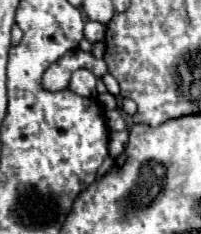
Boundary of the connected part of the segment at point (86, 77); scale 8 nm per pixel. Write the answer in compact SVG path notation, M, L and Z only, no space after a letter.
M77 69L77 71L71 75L69 89L75 91L77 95L81 95L81 97L95 99L95 97L97 97L95 83L97 83L97 77L95 77L91 71L87 71L87 69Z

